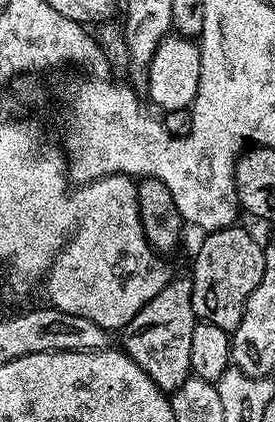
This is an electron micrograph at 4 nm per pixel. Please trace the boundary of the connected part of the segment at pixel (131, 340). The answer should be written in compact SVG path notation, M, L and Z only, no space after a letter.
M173 277L153 297L153 301L146 303L121 329L123 343L121 350L128 355L154 383L165 392L173 392L189 378L192 378L191 362L189 361L189 352L191 342L193 341L193 329L197 320L193 313L193 285L190 278Z

